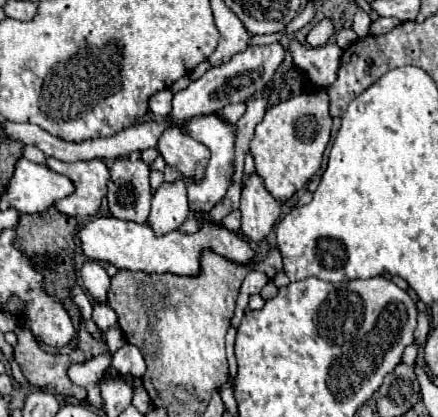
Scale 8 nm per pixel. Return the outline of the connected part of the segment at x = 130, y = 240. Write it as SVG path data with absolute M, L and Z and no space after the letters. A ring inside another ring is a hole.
M95 217L93 221L81 227L79 239L81 239L81 249L89 259L113 263L117 269L145 271L145 273L197 275L199 273L199 251L207 247L235 263L247 263L253 257L253 251L247 241L239 239L233 231L227 231L225 227L211 223L211 221L201 221L199 231L191 235L175 229L159 237L147 223L119 221L117 217Z

